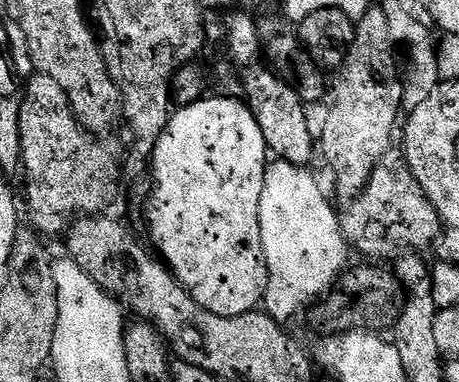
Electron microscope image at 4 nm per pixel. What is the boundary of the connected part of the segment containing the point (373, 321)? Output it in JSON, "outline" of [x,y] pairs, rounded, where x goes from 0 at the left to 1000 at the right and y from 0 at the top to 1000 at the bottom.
{"outline":[[[834,694],[808,696],[817,699],[767,696],[741,728],[734,757],[723,759],[684,806],[691,853],[721,866],[712,872],[754,872],[760,866],[843,872],[850,856],[858,859],[867,848],[880,804],[878,741],[858,707],[841,709],[834,702],[841,696]]]}

